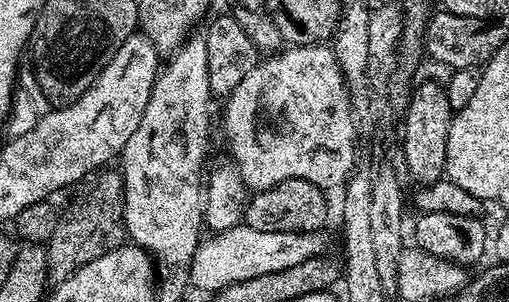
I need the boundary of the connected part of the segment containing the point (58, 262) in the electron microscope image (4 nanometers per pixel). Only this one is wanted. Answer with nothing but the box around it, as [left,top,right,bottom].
[45,170,126,284]

